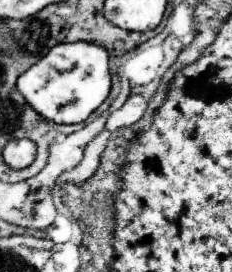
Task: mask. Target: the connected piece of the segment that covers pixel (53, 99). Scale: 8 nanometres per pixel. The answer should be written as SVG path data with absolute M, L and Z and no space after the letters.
M84 40L58 44L34 68L26 70L18 78L16 88L28 100L28 104L46 120L58 124L84 122L110 94L112 76L108 62L108 50L100 44Z

